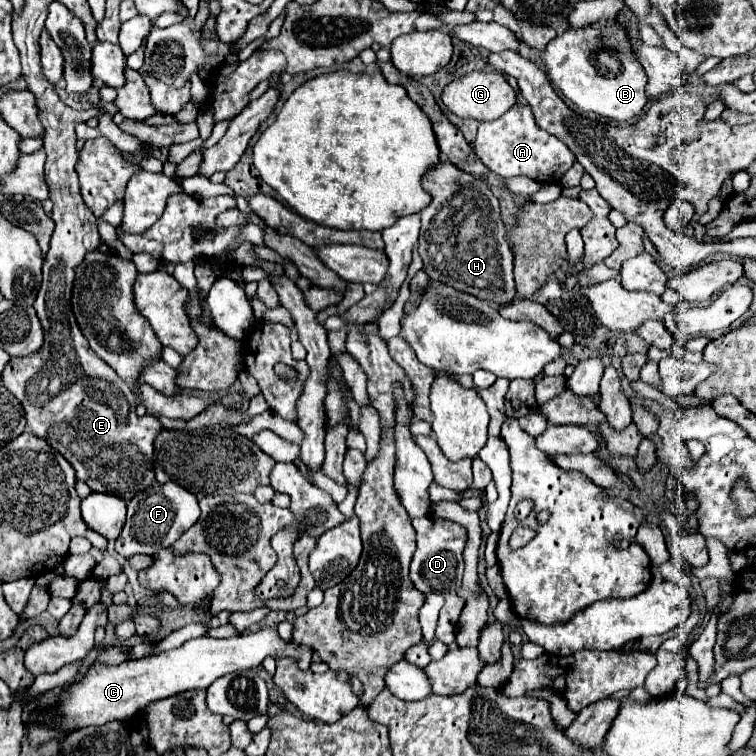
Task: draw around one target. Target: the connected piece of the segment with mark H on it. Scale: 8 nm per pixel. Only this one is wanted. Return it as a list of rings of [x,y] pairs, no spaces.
[[[440,159],[438,165],[430,167],[422,177],[422,187],[432,199],[420,213],[422,231],[418,253],[430,279],[466,291],[478,299],[494,301],[496,305],[510,303],[514,299],[514,255],[504,239],[506,227],[500,219],[498,199],[486,181],[478,181],[448,159]]]

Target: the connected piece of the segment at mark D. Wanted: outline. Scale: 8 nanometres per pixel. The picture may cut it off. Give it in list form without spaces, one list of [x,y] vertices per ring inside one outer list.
[[[428,515],[426,519],[412,519],[414,529],[418,533],[418,547],[410,565],[410,579],[418,591],[436,591],[444,593],[444,607],[440,609],[440,619],[436,627],[436,637],[450,645],[454,641],[454,635],[450,635],[450,623],[456,625],[458,617],[466,605],[466,601],[458,595],[458,589],[462,587],[462,575],[464,575],[464,559],[462,551],[468,541],[468,531],[460,523],[440,519],[436,515]]]

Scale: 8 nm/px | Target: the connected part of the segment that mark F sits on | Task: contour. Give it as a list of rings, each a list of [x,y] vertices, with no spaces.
[[[164,483],[154,485],[150,491],[142,491],[142,495],[134,495],[134,499],[128,503],[128,519],[120,533],[120,539],[116,541],[116,551],[124,557],[146,553],[154,555],[160,547],[174,545],[184,531],[188,531],[200,517],[200,507],[196,501],[196,495],[186,491],[184,487],[178,487],[176,483]]]

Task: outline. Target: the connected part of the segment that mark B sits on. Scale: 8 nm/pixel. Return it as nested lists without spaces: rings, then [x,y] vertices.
[[[618,23],[614,27],[588,25],[584,29],[564,31],[548,43],[546,51],[530,49],[530,55],[542,59],[554,85],[558,85],[564,97],[582,111],[622,123],[640,117],[648,103],[648,77],[632,49],[628,55],[628,33]]]

